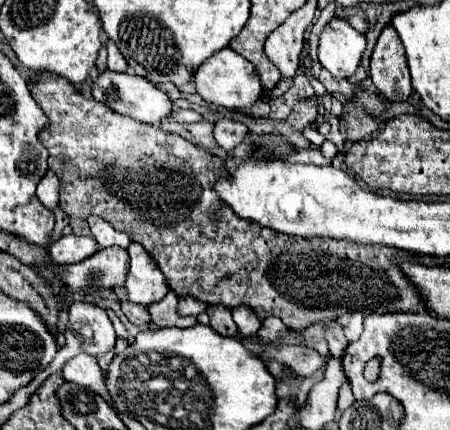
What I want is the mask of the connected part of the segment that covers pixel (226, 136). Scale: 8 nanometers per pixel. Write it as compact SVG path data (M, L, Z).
M227 118L219 120L213 130L215 142L227 152L233 150L237 144L241 144L245 134L247 134L247 126L243 122L235 122L235 120L227 120Z

